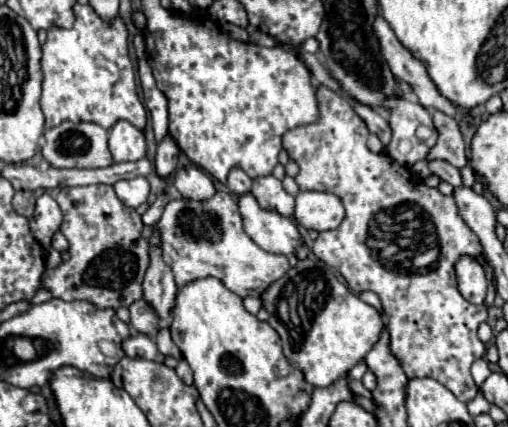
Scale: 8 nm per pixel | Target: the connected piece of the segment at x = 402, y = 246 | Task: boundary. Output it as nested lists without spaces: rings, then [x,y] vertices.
[[[320,84],[316,86],[316,100],[320,108],[318,122],[296,126],[282,136],[284,150],[288,152],[290,160],[298,162],[300,166],[300,174],[296,176],[300,190],[336,192],[346,208],[342,224],[336,230],[320,232],[320,236],[314,240],[314,254],[338,270],[346,278],[350,290],[372,290],[378,294],[390,328],[390,350],[400,360],[408,378],[434,378],[458,400],[470,402],[478,394],[478,386],[470,376],[470,366],[474,360],[486,354],[486,346],[478,338],[478,326],[486,320],[486,306],[476,306],[462,298],[456,288],[454,264],[462,254],[470,254],[484,264],[484,252],[478,236],[462,220],[454,198],[444,196],[436,188],[428,188],[422,182],[412,186],[410,172],[396,170],[394,160],[388,154],[374,154],[368,150],[366,122],[354,112],[344,94]]]

